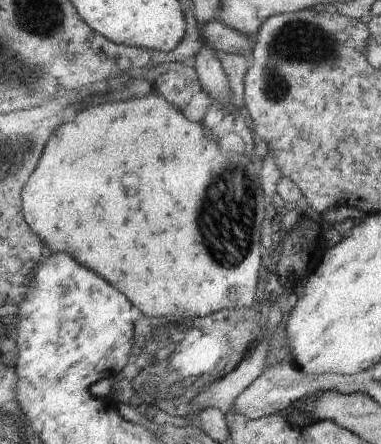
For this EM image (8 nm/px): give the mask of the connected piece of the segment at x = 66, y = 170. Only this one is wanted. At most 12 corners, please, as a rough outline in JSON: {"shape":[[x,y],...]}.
{"shape":[[155,93],[72,115],[23,193],[148,317],[255,308],[248,157]]}

